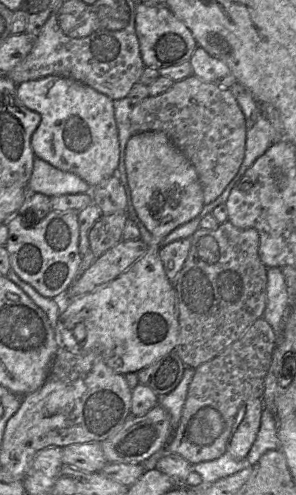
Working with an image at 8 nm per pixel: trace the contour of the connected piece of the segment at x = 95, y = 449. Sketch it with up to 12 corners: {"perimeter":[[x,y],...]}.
{"perimeter":[[100,442],[63,447],[62,462],[86,472],[108,463]]}

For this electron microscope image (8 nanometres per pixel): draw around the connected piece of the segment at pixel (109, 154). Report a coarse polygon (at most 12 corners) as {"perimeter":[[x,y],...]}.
{"perimeter":[[57,75],[18,84],[35,157],[91,187],[117,174],[111,98]]}

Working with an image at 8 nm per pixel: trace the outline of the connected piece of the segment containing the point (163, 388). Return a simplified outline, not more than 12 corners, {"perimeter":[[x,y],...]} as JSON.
{"perimeter":[[175,351],[137,372],[158,396],[181,381],[185,365]]}

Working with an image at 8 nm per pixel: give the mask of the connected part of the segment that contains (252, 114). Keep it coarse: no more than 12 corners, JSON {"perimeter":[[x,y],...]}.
{"perimeter":[[230,89],[245,118],[245,154],[237,174],[212,202],[226,203],[246,170],[275,143],[275,129],[251,92]]}

